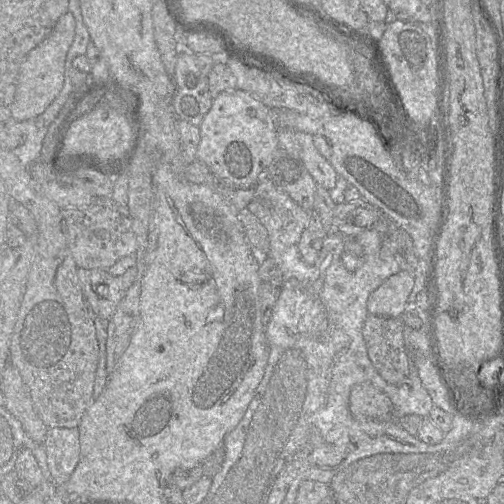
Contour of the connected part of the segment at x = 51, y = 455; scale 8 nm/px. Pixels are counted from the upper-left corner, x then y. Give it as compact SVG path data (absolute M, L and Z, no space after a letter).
M47 428L43 443L50 481L64 484L75 470L80 456L77 431L74 428Z

